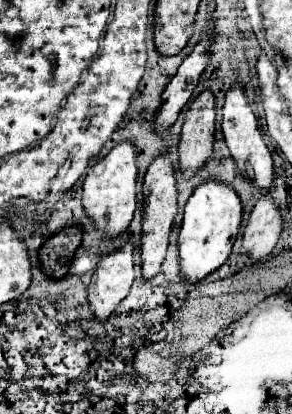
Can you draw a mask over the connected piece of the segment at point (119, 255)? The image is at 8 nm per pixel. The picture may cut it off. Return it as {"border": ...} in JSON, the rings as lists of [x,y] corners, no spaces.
{"border":[[[127,240],[115,252],[103,254],[93,272],[89,284],[89,304],[93,316],[99,320],[109,318],[121,300],[129,294],[133,280],[133,240]]]}

